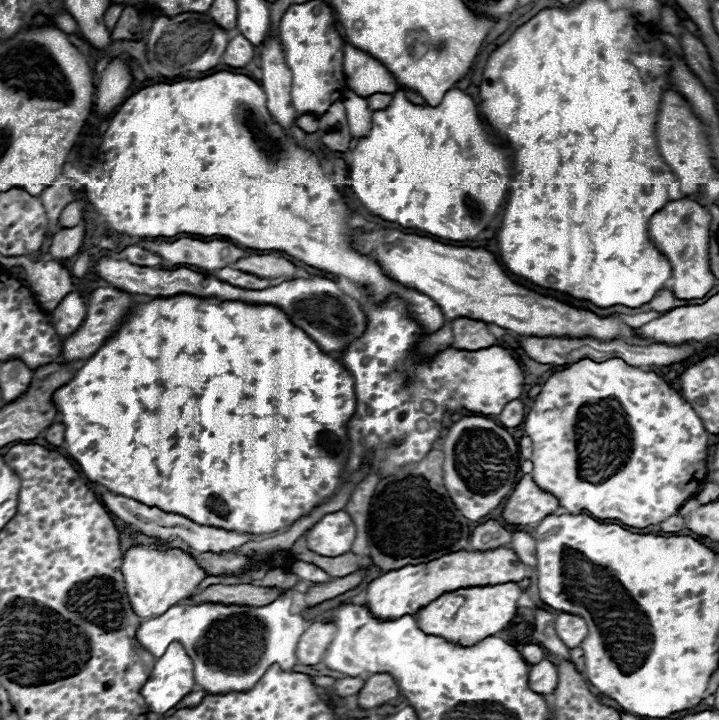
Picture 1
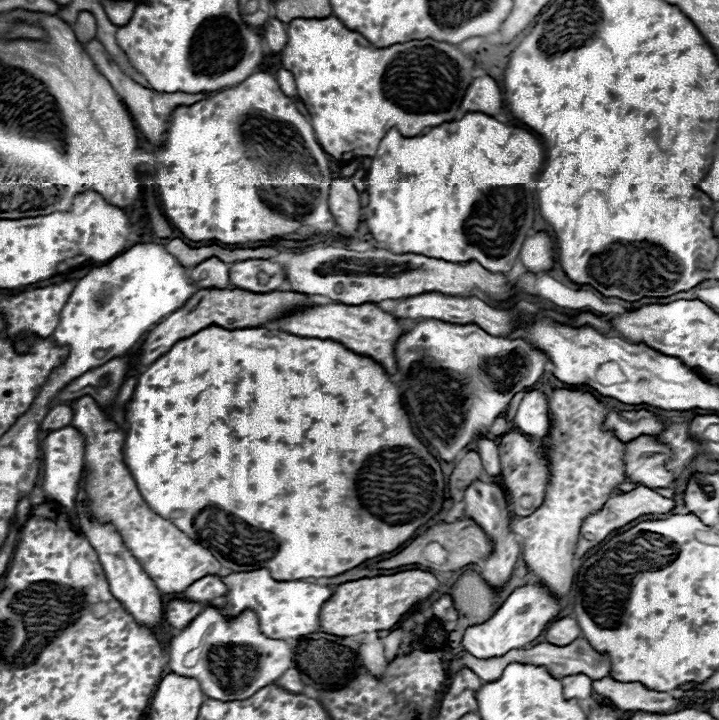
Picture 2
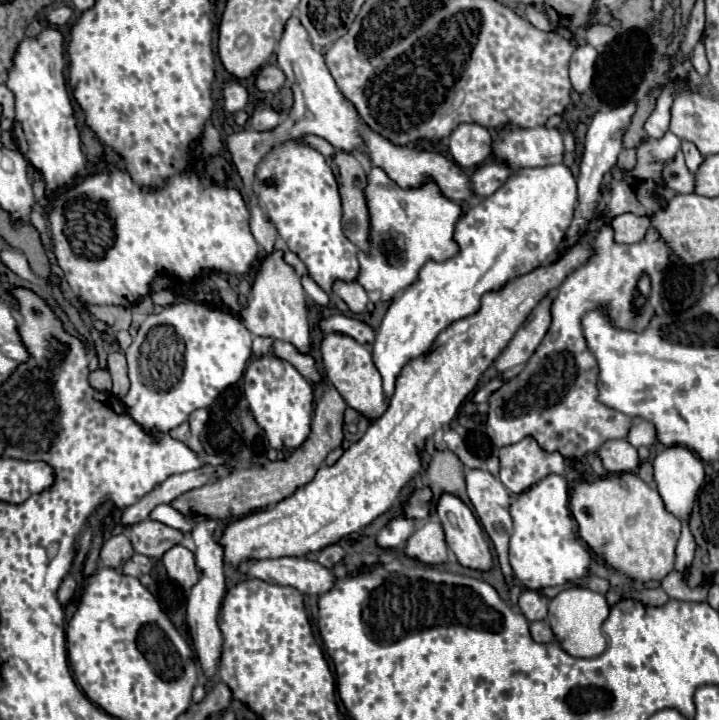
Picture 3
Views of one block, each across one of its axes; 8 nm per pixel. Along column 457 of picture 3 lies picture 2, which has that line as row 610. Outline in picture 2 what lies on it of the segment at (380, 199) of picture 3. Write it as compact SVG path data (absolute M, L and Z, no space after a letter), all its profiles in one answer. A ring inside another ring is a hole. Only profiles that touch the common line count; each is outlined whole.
M204 608L184 630L170 640L168 666L178 676L196 678L202 692L214 700L244 700L256 694L260 688L276 682L288 668L294 666L294 648L286 640L266 638L260 632L258 616L254 610L244 610L234 618L226 618L220 608ZM200 648L200 660L194 668L182 664L186 652Z

